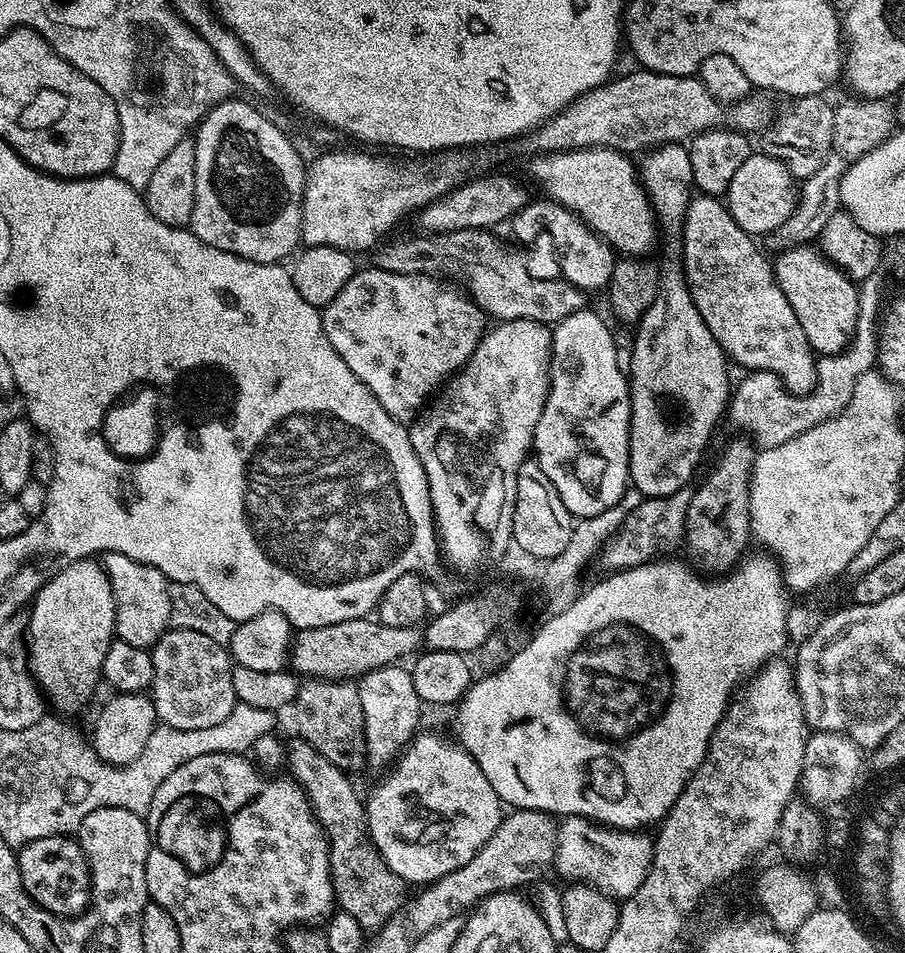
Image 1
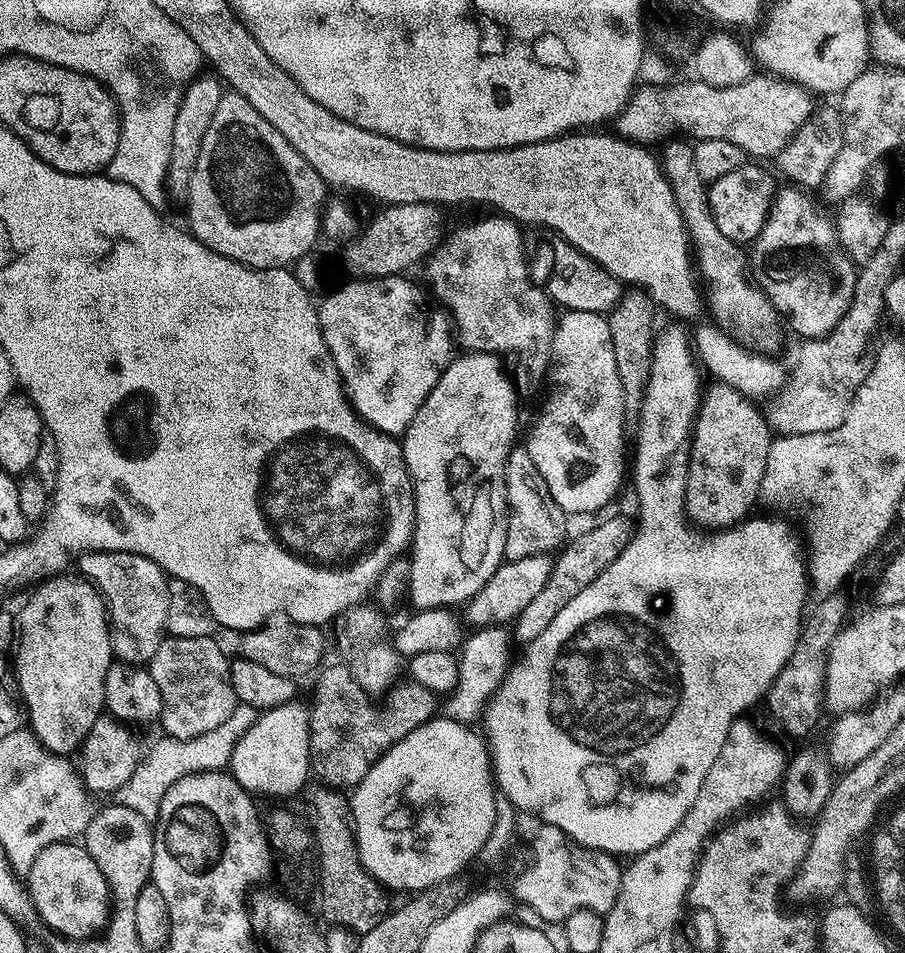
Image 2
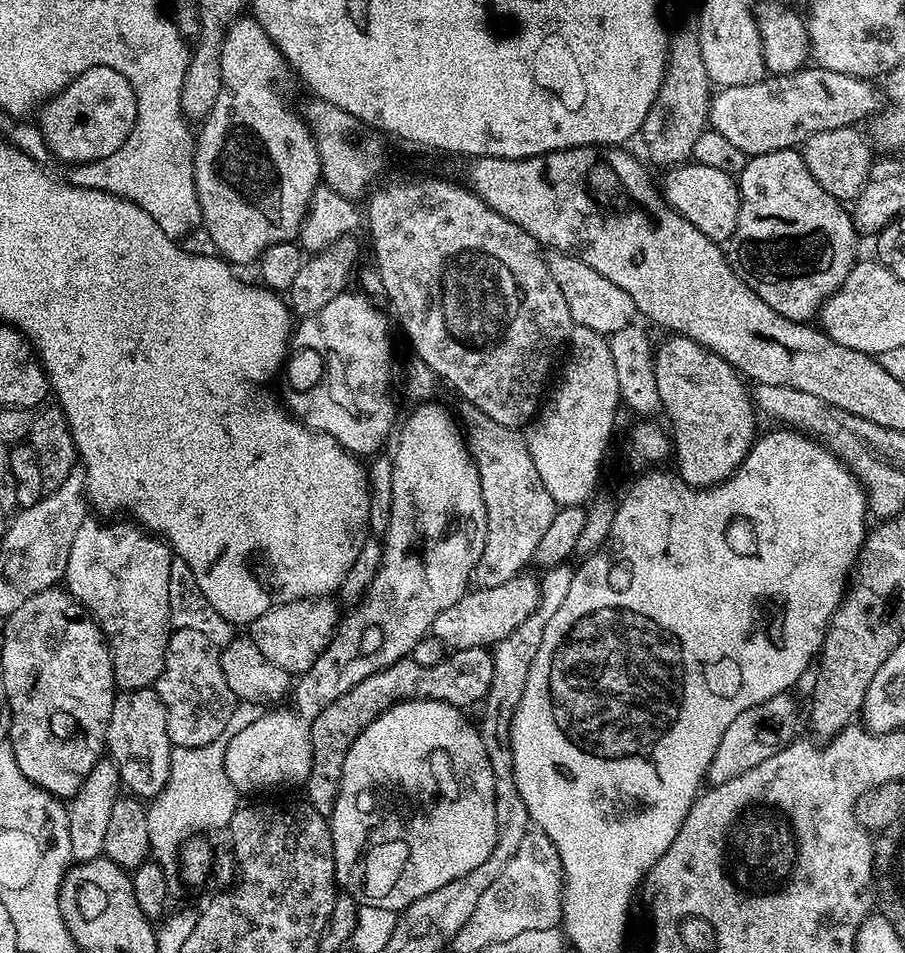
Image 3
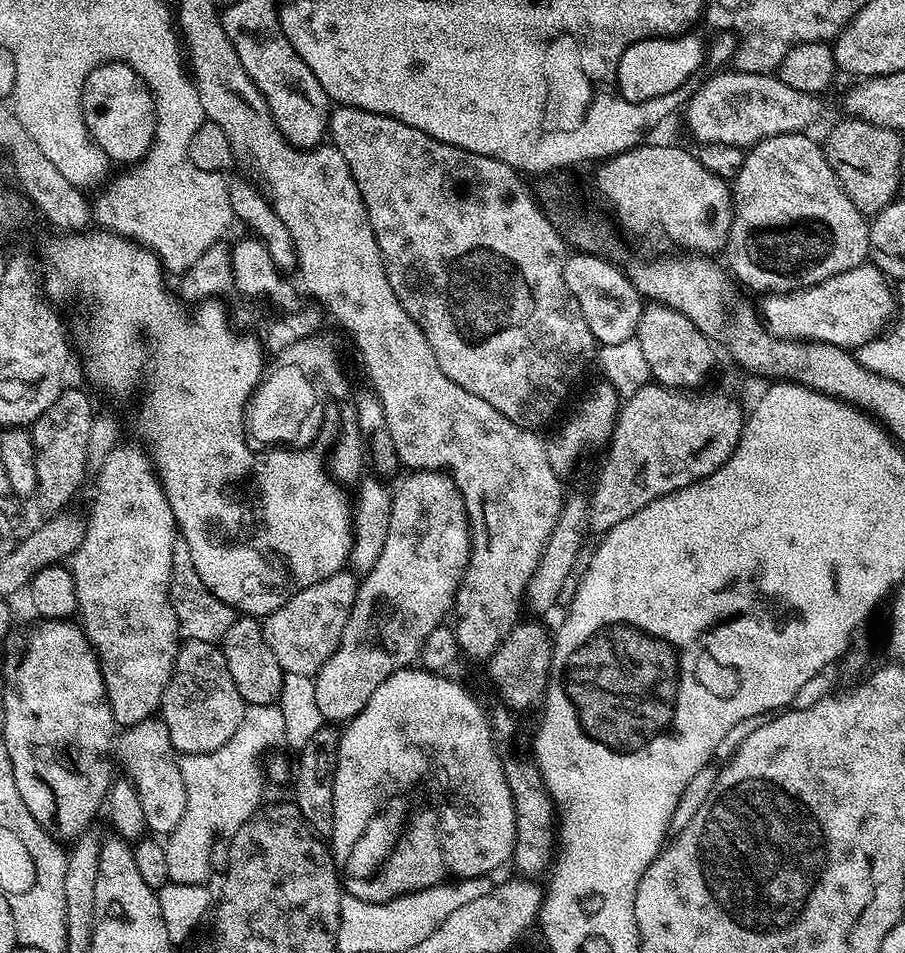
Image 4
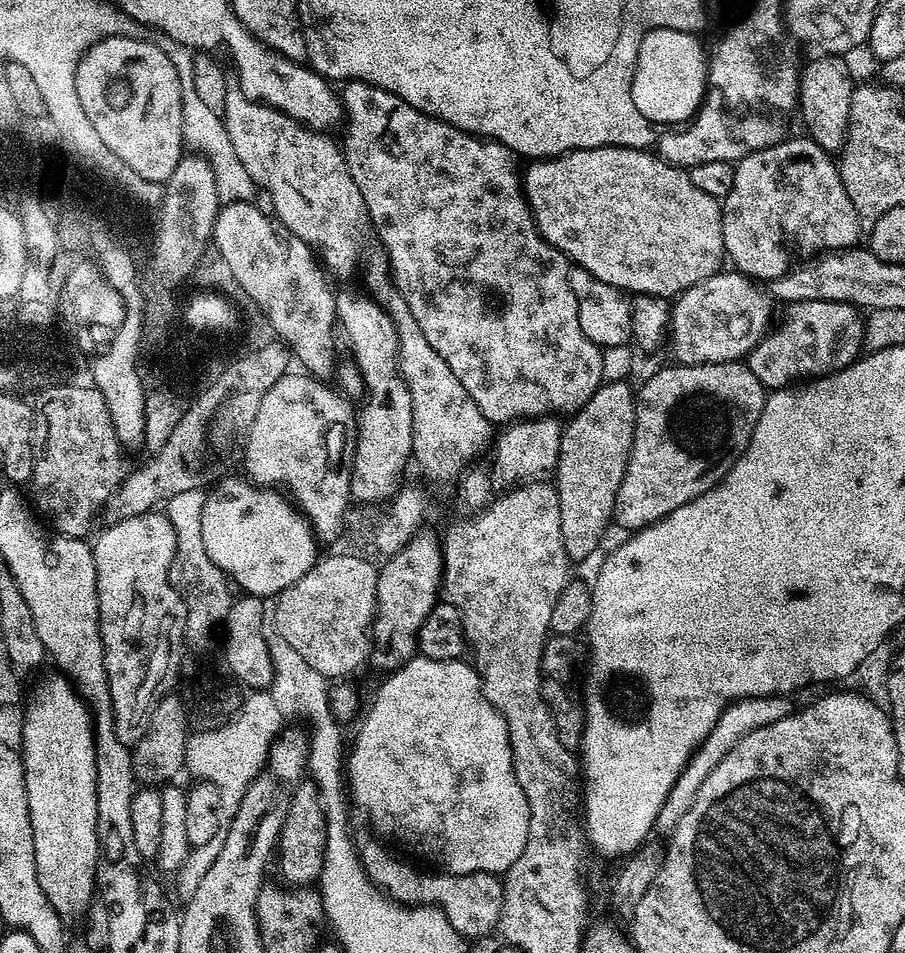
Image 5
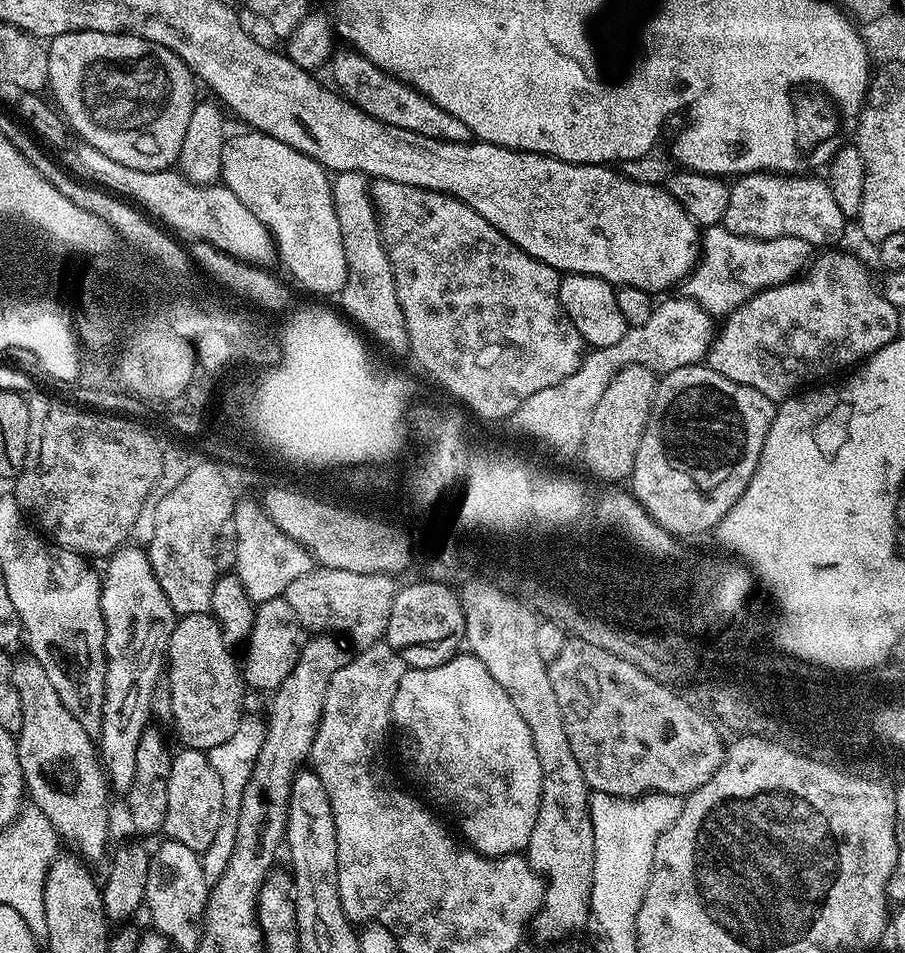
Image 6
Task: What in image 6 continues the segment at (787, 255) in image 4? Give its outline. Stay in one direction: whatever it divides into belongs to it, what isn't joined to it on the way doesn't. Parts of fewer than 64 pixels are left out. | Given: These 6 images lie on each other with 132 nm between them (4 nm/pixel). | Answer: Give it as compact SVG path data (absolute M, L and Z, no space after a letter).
M767 170L750 172L741 176L731 185L730 202L726 206L726 214L722 227L739 236L754 236L758 240L773 240L789 236L802 238L810 246L824 244L832 240L846 224L842 210L838 210L838 202L834 202L834 194L830 194L827 179L816 177L816 174L777 174Z

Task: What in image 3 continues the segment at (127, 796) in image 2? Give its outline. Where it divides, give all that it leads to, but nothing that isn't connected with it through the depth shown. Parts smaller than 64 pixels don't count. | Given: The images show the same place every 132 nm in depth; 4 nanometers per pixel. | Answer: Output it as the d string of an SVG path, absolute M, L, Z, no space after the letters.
M237 703L233 716L226 724L224 735L208 745L197 748L173 747L166 786L146 808L148 828L152 831L153 837L158 838L158 848L160 844L158 862L164 867L165 872L172 874L177 871L180 845L189 839L190 834L208 834L211 828L224 830L232 821L238 807L238 789L230 782L224 765L229 738L238 734L238 730L246 730L250 722L258 722L258 718L262 718L265 711L263 704Z

